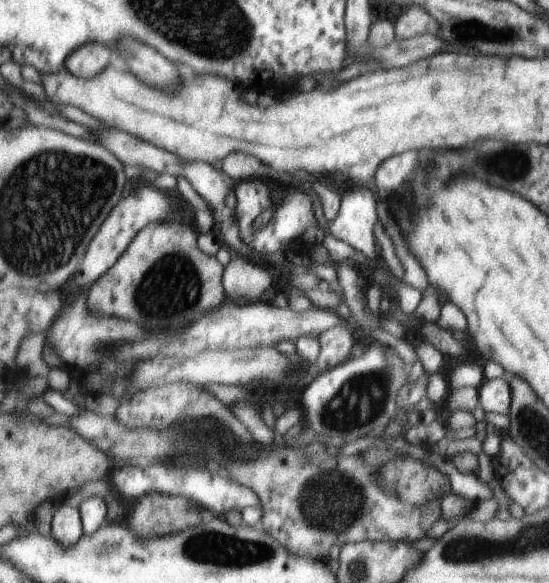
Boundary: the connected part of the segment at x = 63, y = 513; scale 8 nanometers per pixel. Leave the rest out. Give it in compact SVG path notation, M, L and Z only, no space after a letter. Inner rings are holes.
M72 504L58 505L58 511L52 522L53 537L67 551L73 549L85 535L85 526L81 507L74 508Z

